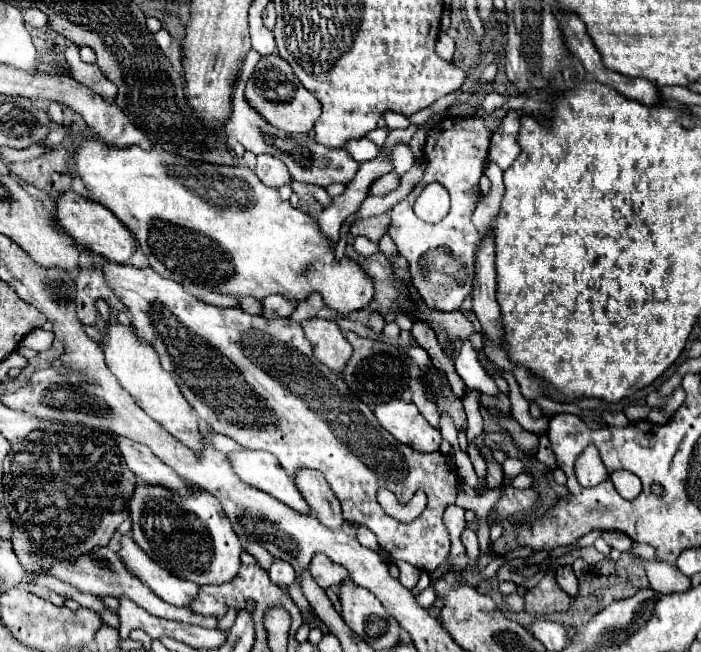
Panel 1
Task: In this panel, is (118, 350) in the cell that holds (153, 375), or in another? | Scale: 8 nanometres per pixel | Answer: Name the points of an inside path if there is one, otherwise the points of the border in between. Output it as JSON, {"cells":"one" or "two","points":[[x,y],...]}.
{"cells":"one","points":[[133,370]]}

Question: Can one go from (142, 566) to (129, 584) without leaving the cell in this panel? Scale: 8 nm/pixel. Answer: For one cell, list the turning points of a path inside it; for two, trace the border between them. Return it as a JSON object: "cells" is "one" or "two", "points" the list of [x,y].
{"cells":"two","points":[[118,553],[119,557],[128,567],[128,570],[133,572],[133,575],[136,575],[145,585],[148,585],[148,588],[156,595]]}

